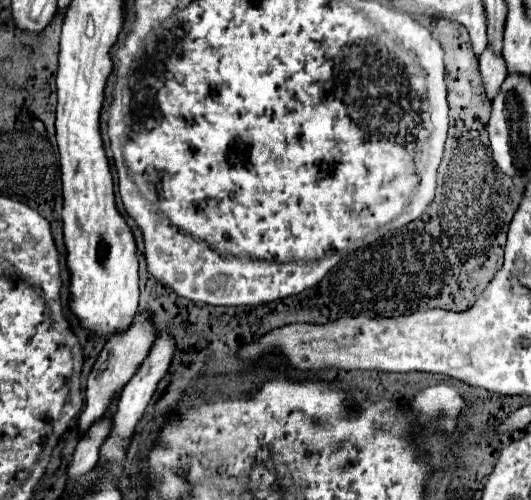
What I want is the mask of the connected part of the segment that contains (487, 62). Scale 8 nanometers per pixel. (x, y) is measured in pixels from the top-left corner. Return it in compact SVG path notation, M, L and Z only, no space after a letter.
M485 48L483 56L479 58L479 74L483 80L485 96L491 102L501 90L501 82L505 80L505 64L501 64L501 56L493 56L489 48Z

